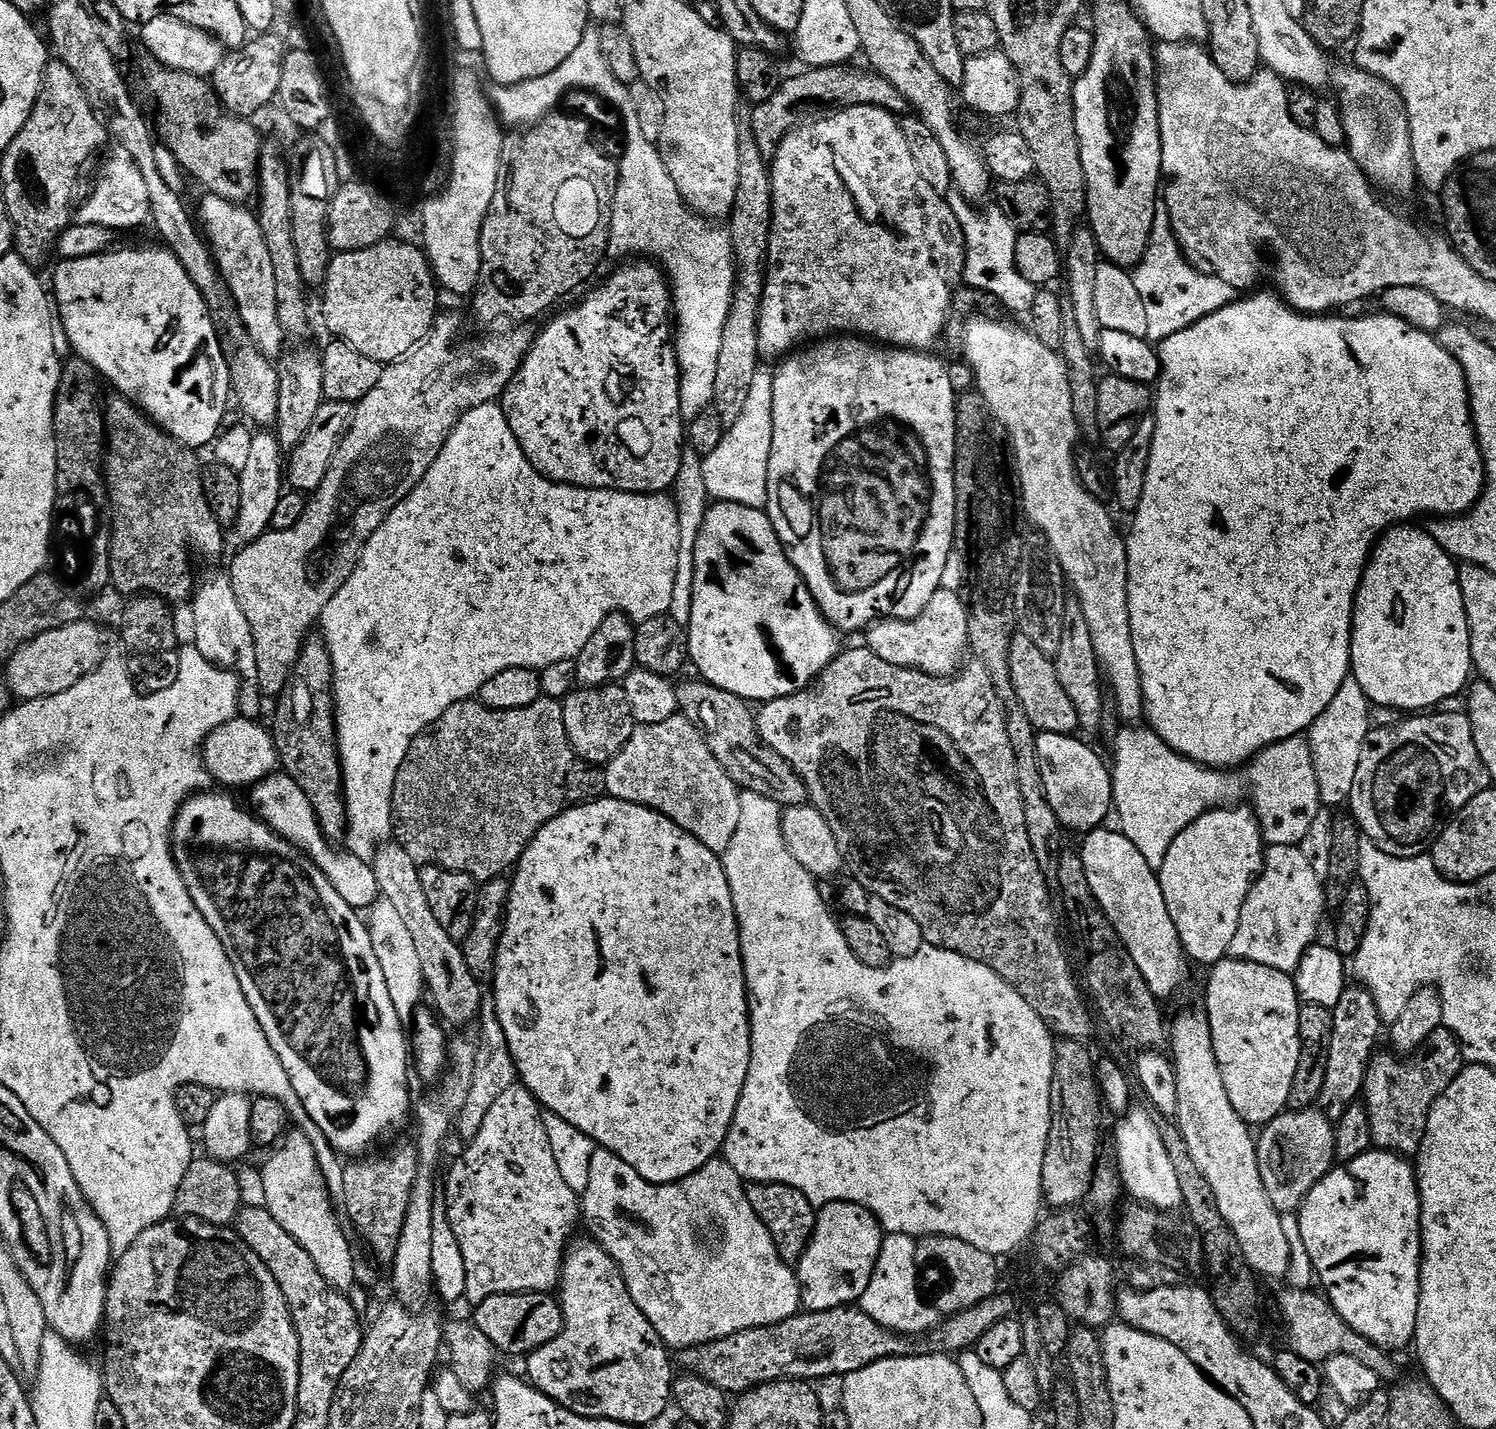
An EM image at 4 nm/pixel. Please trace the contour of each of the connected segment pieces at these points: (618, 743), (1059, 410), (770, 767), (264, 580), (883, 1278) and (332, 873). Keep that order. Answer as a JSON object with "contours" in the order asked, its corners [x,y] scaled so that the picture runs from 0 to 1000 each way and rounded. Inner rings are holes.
{"contours":[[[[414,478],[403,479],[402,481],[388,481],[378,487],[376,492],[381,522],[391,535],[406,536],[414,527],[416,522],[418,522],[421,514],[426,508]]],[[[648,223],[647,230],[644,232],[644,249],[652,262],[652,274],[659,279],[662,287],[674,302],[684,360],[685,358],[688,365],[701,377],[700,383],[711,399],[713,411],[719,414],[718,420],[722,423],[723,430],[726,430],[726,438],[729,438],[729,446],[731,446],[731,458],[735,464],[737,475],[743,486],[743,484],[746,486],[745,498],[748,503],[751,505],[764,505],[763,474],[761,469],[761,460],[758,460],[758,446],[754,426],[754,381],[750,372],[749,375],[746,370],[741,359],[743,358],[725,342],[722,332],[719,331],[719,310],[723,308],[723,303],[718,293],[718,281],[715,281],[714,260],[711,252],[707,244],[697,242],[697,239],[694,239],[693,234],[686,229],[681,230],[679,227],[670,227],[664,223]]],[[[467,474],[460,476],[458,479],[453,478],[451,482],[454,500],[467,505],[471,519],[475,522],[477,530],[480,530],[480,536],[488,542],[493,551],[509,556],[522,564],[536,563],[540,560],[540,554],[535,542],[517,523],[508,520],[505,502],[503,496],[500,496],[502,495],[501,491],[485,483],[480,483],[480,480],[472,479]]],[[[292,220],[283,240],[264,255],[259,255],[255,265],[253,265],[253,270],[237,283],[235,295],[227,308],[221,329],[218,334],[215,334],[215,340],[208,345],[199,367],[188,372],[178,372],[168,380],[164,380],[163,384],[156,390],[152,402],[155,406],[159,424],[162,424],[162,430],[164,430],[164,435],[167,435],[170,444],[172,465],[170,477],[177,488],[186,488],[192,482],[199,458],[203,449],[207,447],[208,442],[206,442],[212,439],[218,421],[221,421],[221,418],[229,413],[231,404],[237,402],[237,396],[253,368],[255,368],[257,363],[275,345],[277,340],[285,334],[285,329],[287,329],[293,318],[295,318],[295,312],[305,300],[305,295],[314,287],[336,278],[340,268],[356,244],[357,237],[356,230],[353,230],[355,229],[343,230],[345,230],[338,235],[326,235],[314,244],[305,244],[307,223]]],[[[593,863],[590,875],[588,875],[587,883],[585,884],[584,892],[580,900],[580,905],[575,910],[577,917],[582,920],[588,927],[592,928],[602,934],[620,934],[620,932],[626,929],[630,923],[629,917],[625,913],[623,915],[618,911],[615,906],[613,872],[613,867],[610,865]]],[[[185,539],[168,552],[168,563],[170,570],[173,571],[176,577],[180,578],[190,588],[194,589],[203,598],[207,599],[218,612],[221,620],[229,626],[229,629],[233,634],[239,637],[248,636],[252,630],[255,629],[253,623],[253,617],[250,614],[250,609],[248,604],[242,600],[239,600],[236,596],[228,595],[217,588],[215,581],[213,578],[213,574],[210,570],[210,565],[207,564],[207,559],[203,555],[202,551],[197,547],[189,539]],[[171,565],[171,565],[170,565]]]]}

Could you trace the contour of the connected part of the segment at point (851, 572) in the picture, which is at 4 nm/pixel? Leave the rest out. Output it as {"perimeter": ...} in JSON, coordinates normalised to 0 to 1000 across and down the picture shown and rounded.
{"perimeter":[[[561,234],[558,237],[551,237],[547,239],[540,242],[538,246],[533,246],[527,248],[523,253],[524,255],[519,259],[519,263],[515,264],[516,275],[517,276],[517,307],[516,307],[516,317],[515,318],[515,329],[513,330],[513,351],[512,358],[520,376],[524,381],[524,387],[528,390],[528,393],[533,399],[533,402],[537,406],[538,410],[541,413],[544,421],[548,425],[548,429],[557,439],[564,442],[572,442],[574,439],[580,440],[586,437],[589,432],[592,434],[610,434],[615,431],[622,418],[624,418],[626,414],[629,412],[628,405],[630,399],[632,399],[632,390],[638,386],[638,379],[639,377],[639,278],[640,272],[636,269],[636,263],[634,261],[634,258],[628,252],[620,249],[618,245],[608,245],[606,244],[598,244],[596,242],[589,242],[580,237],[576,237],[569,234]]]}

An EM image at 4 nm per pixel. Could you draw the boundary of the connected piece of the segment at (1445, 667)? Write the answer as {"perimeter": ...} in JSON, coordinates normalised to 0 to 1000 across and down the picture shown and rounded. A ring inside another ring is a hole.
{"perimeter":[[[939,365],[935,368],[931,368],[920,379],[920,383],[914,390],[914,395],[912,397],[912,403],[909,405],[909,412],[906,414],[906,421],[904,423],[904,467],[903,475],[910,480],[910,483],[914,486],[918,493],[923,493],[925,495],[936,495],[939,500],[947,500],[950,497],[957,497],[965,490],[973,487],[979,484],[982,478],[981,472],[985,472],[984,458],[983,458],[983,438],[980,435],[980,424],[977,421],[977,413],[976,412],[976,398],[974,393],[970,388],[964,385],[963,380],[958,376],[951,369],[944,369],[943,366]]]}

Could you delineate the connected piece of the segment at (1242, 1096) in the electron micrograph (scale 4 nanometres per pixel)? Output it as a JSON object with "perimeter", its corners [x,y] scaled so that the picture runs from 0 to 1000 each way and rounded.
{"perimeter":[[[819,670],[814,675],[809,675],[810,684],[807,686],[807,717],[811,729],[811,738],[814,740],[814,746],[817,749],[817,757],[820,757],[820,766],[822,766],[822,774],[828,777],[828,780],[836,788],[844,788],[848,787],[852,782],[854,782],[861,775],[862,771],[862,763],[865,763],[865,752],[868,752],[868,740],[869,740],[869,706],[870,700],[866,695],[866,685],[862,681],[857,679],[852,679],[848,675],[842,675],[835,672],[824,672]]]}

